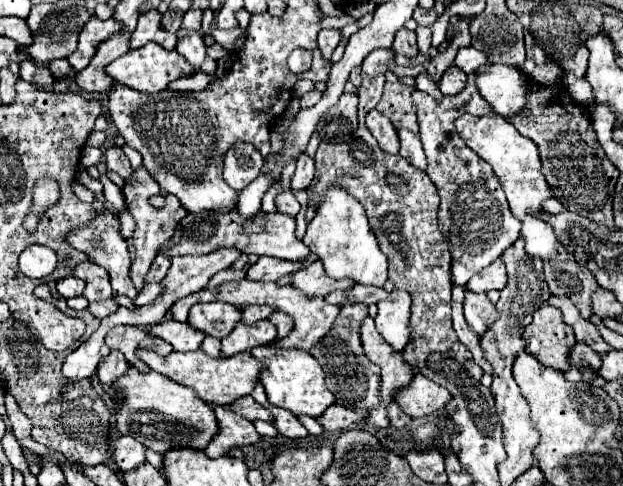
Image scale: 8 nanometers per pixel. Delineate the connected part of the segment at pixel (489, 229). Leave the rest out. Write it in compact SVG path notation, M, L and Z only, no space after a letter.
M470 74L466 86L462 92L454 94L454 96L442 96L442 100L434 100L430 94L414 90L412 92L412 102L416 106L416 116L418 116L418 126L420 126L420 138L422 138L422 146L424 152L428 156L428 170L426 174L430 176L430 180L436 184L438 194L440 194L440 210L438 210L438 222L440 222L440 230L444 232L448 244L450 244L450 252L452 252L452 282L464 286L476 272L480 272L482 268L486 268L488 264L492 264L494 260L498 260L502 256L504 250L508 250L520 236L520 220L516 220L508 208L506 196L502 192L500 180L496 178L492 166L488 162L484 162L474 150L470 150L464 140L456 134L454 128L454 120L466 112L470 114L492 114L492 106L482 98L482 94L476 90L476 74Z

